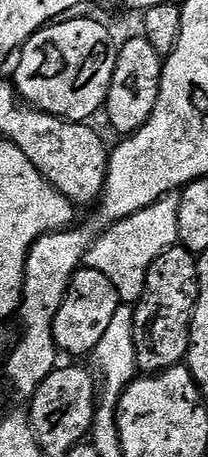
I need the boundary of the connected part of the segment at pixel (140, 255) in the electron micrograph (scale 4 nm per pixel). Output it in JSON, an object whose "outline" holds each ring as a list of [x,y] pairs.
{"outline":[[[177,192],[163,196],[155,204],[127,216],[104,234],[99,234],[86,250],[84,265],[95,272],[103,272],[103,276],[115,284],[115,292],[119,292],[122,303],[138,302],[145,291],[145,277],[151,264],[155,264],[163,252],[178,245],[180,199],[181,195]]]}

